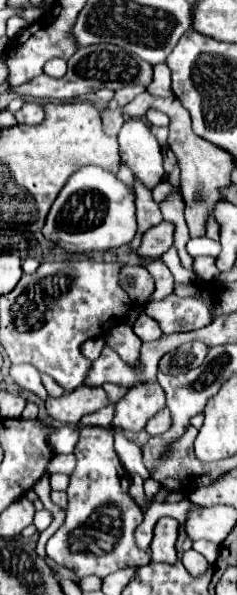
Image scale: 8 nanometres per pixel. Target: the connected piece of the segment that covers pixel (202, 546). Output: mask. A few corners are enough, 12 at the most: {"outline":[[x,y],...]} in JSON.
{"outline":[[195,541],[193,549],[215,565],[219,545],[209,541]]}

